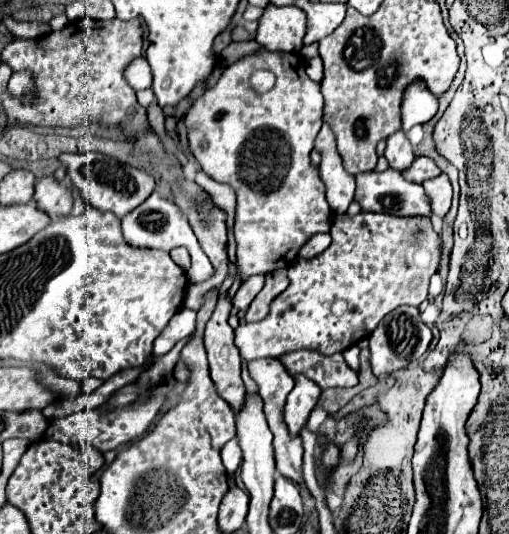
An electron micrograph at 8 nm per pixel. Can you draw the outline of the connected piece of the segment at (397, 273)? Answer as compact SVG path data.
M361 211L355 217L339 215L331 227L331 245L313 259L297 257L289 265L289 287L271 301L269 315L251 325L235 329L235 343L245 361L259 357L281 357L293 351L311 349L321 355L345 351L371 335L379 321L399 305L419 307L427 299L429 279L437 273L441 261L439 235L427 217L397 217L389 213Z

